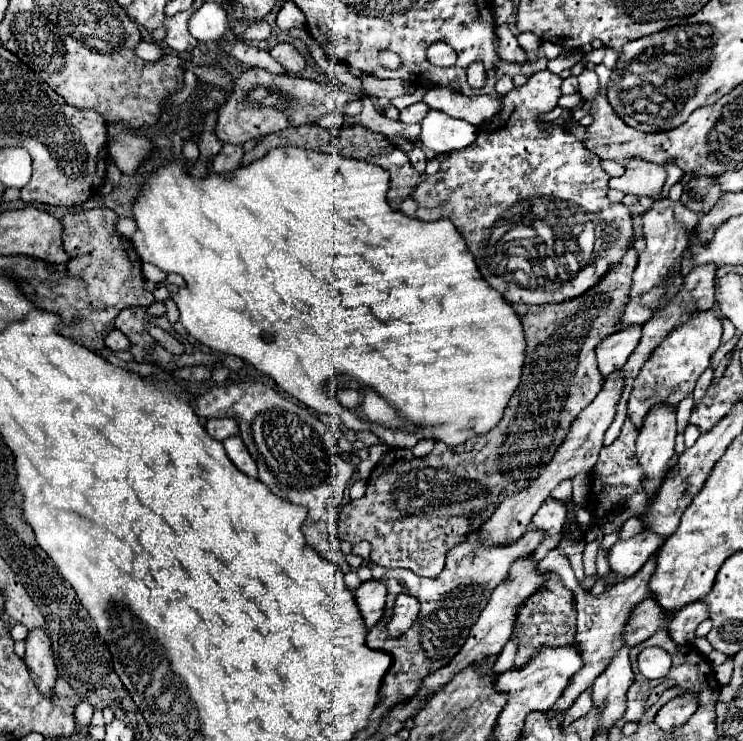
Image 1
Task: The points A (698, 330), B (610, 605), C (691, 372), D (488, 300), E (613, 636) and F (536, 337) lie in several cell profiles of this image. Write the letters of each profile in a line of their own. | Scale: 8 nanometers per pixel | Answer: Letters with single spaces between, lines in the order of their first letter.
A C
B E
D
F

